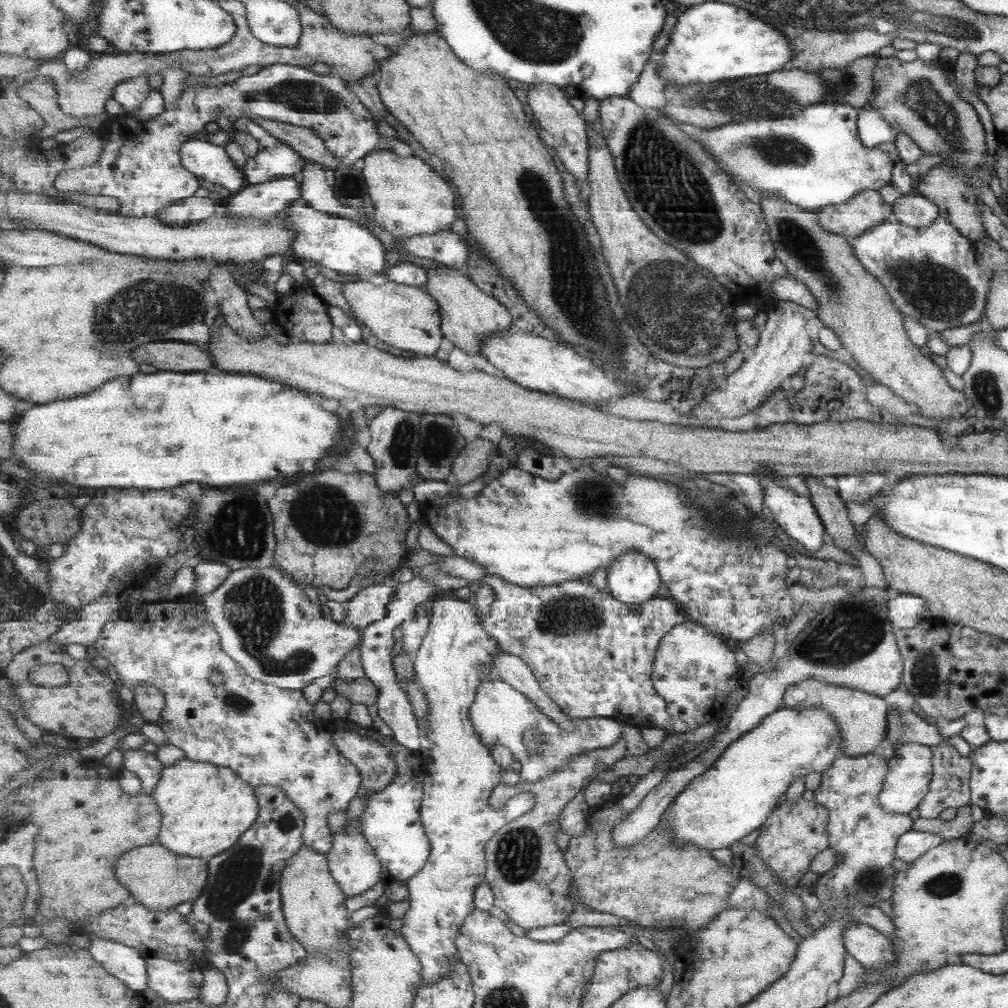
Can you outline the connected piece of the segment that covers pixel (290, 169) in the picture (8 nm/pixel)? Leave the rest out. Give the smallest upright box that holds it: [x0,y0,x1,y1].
[233,117,306,185]

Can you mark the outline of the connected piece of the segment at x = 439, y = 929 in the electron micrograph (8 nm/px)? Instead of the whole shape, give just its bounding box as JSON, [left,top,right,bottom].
[401,593,535,985]

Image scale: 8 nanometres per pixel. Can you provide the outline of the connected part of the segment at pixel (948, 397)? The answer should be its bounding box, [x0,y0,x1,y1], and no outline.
[758,193,966,421]

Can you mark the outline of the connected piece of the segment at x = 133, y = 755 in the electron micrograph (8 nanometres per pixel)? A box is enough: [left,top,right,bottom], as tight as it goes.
[123,746,165,794]

